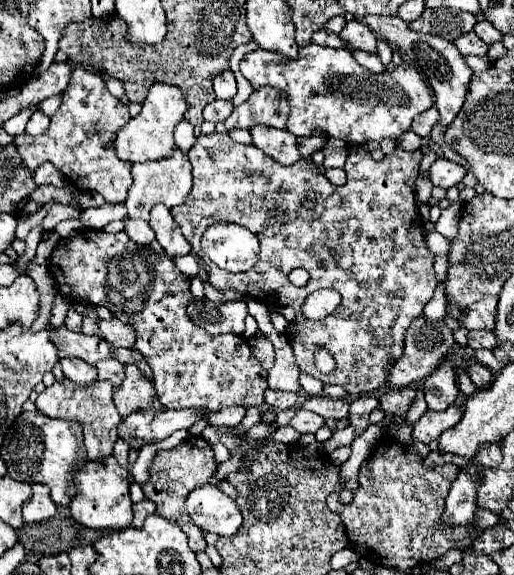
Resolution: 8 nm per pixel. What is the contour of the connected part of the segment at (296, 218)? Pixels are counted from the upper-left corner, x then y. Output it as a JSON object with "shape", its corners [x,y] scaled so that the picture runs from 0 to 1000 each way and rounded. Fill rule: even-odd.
{"shape":[[[414,231],[414,235],[407,235],[407,238],[391,235],[391,238],[383,242],[383,249],[379,249],[379,252],[372,256],[372,263],[368,263],[368,280],[372,280],[372,287],[375,287],[375,329],[372,329],[372,336],[368,336],[368,343],[360,346],[356,357],[333,363],[333,374],[337,374],[340,388],[352,395],[360,416],[372,423],[372,430],[375,430],[375,437],[379,437],[383,443],[395,440],[395,437],[391,437],[391,426],[387,426],[387,423],[391,423],[391,409],[399,405],[399,398],[403,398],[407,391],[426,388],[426,384],[473,391],[473,395],[488,398],[496,409],[504,409],[504,416],[508,416],[508,443],[504,443],[504,454],[500,454],[500,461],[496,461],[488,471],[465,475],[465,482],[461,482],[457,475],[442,475],[438,468],[426,468],[403,443],[391,447],[391,450],[407,461],[407,468],[411,468],[411,475],[407,475],[407,492],[411,492],[418,503],[426,503],[426,506],[430,506],[430,503],[461,503],[461,506],[473,510],[477,517],[484,513],[484,517],[516,527],[519,534],[554,534],[554,530],[558,530],[558,534],[570,534],[570,537],[574,537],[574,558],[562,562],[558,586],[562,586],[562,597],[566,597],[566,603],[570,603],[570,614],[574,614],[574,624],[578,624],[582,642],[605,649],[609,656],[617,656],[617,659],[628,663],[628,666],[663,670],[663,673],[667,673],[675,683],[683,683],[683,687],[702,687],[702,683],[718,683],[718,680],[733,680],[733,677],[749,677],[749,673],[753,673],[757,645],[761,645],[765,631],[768,631],[768,628],[780,621],[780,614],[784,614],[784,586],[788,586],[788,576],[792,576],[792,569],[800,565],[800,558],[823,544],[823,534],[835,527],[835,520],[842,517],[842,506],[846,506],[846,499],[850,499],[846,468],[842,468],[842,450],[846,450],[846,443],[831,433],[827,405],[823,405],[823,398],[819,398],[819,377],[815,377],[815,367],[811,367],[811,360],[807,360],[807,329],[804,329],[804,322],[807,322],[807,304],[811,304],[811,297],[815,297],[819,277],[823,277],[823,263],[819,263],[819,259],[796,266],[796,263],[784,263],[780,256],[772,256],[761,270],[749,270],[749,277],[733,283],[733,280],[726,280],[726,273],[698,252],[698,256],[687,256],[683,266],[679,266],[679,280],[675,280],[675,318],[663,322],[663,325],[656,325],[656,322],[640,318],[636,308],[625,304],[625,301],[613,294],[613,287],[609,287],[605,280],[597,280],[597,277],[586,277],[586,280],[578,280],[578,283],[566,287],[566,290],[547,290],[535,277],[523,277],[512,263],[500,263],[500,256],[457,249],[446,235],[430,235],[430,231]],[[574,464],[589,464],[589,468],[601,471],[605,485],[601,485],[601,492],[597,492],[593,499],[574,499],[574,496],[562,492],[558,478],[562,478],[562,471],[574,468]],[[628,499],[640,499],[640,503],[660,506],[660,510],[663,510],[663,530],[660,530],[644,548],[636,548],[628,558],[605,558],[605,555],[597,555],[597,551],[586,544],[589,527],[593,527],[593,520],[597,520],[601,510],[609,510],[609,506],[617,506],[617,503],[628,503]],[[621,603],[632,603],[632,607],[644,614],[644,621],[652,624],[652,642],[648,642],[644,649],[621,649],[621,642],[617,642],[617,635],[613,635],[609,614],[613,614]]]}

